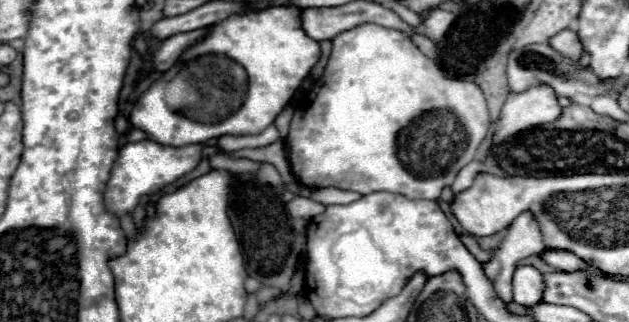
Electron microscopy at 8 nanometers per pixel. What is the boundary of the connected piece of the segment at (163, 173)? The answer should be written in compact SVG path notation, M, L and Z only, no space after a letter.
M141 140L125 144L119 150L119 156L113 164L113 172L105 190L105 206L109 212L121 216L125 212L133 212L133 208L139 204L139 198L145 194L157 194L167 184L175 182L183 174L191 172L201 156L203 156L203 144L189 144L185 148L165 148L165 144L157 144L155 140Z

